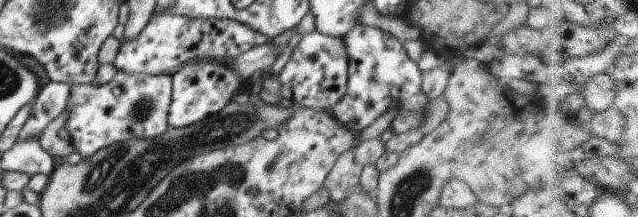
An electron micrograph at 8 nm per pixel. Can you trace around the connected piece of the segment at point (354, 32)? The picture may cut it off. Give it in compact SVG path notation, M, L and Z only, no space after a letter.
M355 25L342 41L349 61L348 83L343 98L330 108L329 113L358 135L393 104L397 104L397 116L391 122L389 130L394 135L418 130L425 120L430 98L422 89L423 72L409 58L403 43L390 32L366 25Z

